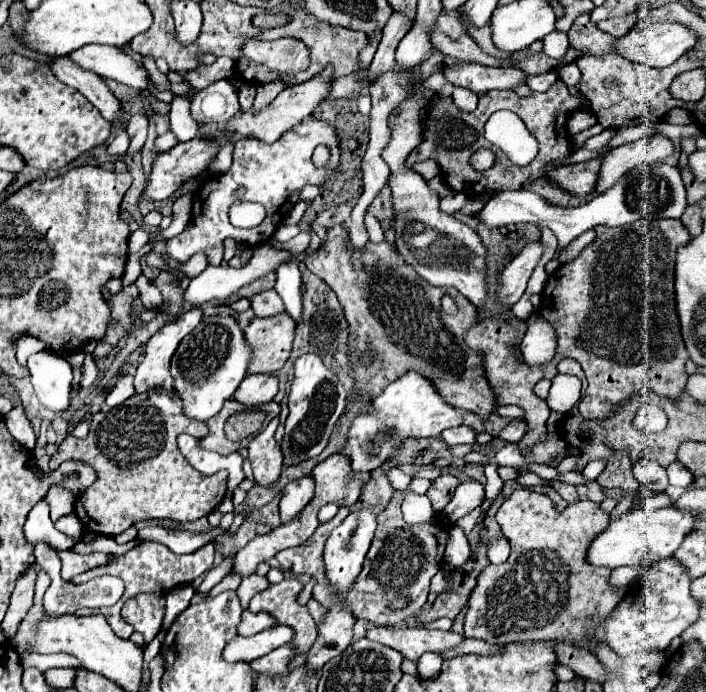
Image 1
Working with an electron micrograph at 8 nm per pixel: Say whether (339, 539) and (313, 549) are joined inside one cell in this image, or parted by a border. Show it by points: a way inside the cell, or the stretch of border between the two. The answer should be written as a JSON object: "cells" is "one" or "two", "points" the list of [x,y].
{"cells":"two","points":[[328,585],[326,578],[326,567],[324,562],[325,543],[327,542],[329,535],[348,517],[348,514],[350,512]]}

